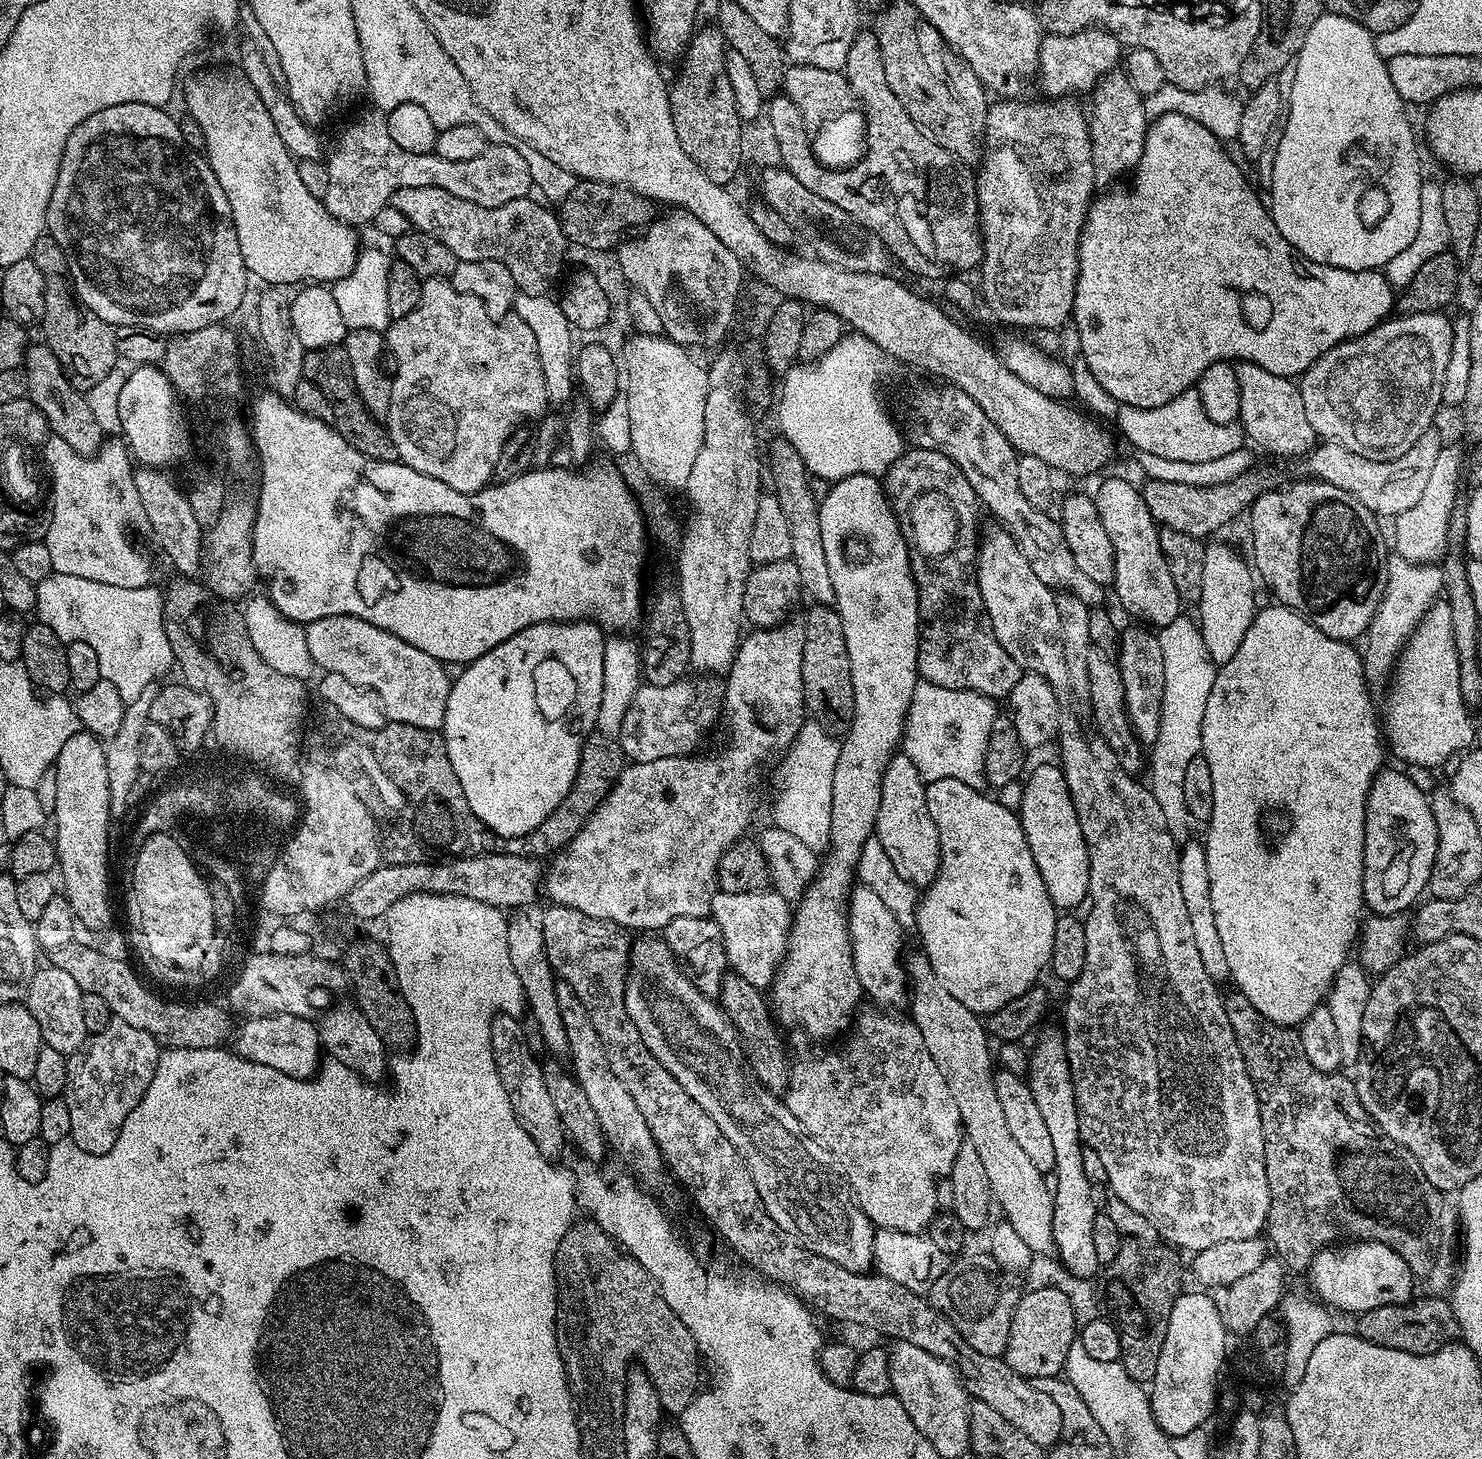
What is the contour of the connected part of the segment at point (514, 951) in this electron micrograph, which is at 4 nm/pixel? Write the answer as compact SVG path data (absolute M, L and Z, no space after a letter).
M524 916L511 917L507 926L507 945L509 947L510 964L522 983L522 988L530 1015L537 1019L545 1040L547 1051L554 1056L567 1053L566 1028L562 1023L561 1008L557 1000L557 979L555 972L546 958L545 943L537 923L532 923Z

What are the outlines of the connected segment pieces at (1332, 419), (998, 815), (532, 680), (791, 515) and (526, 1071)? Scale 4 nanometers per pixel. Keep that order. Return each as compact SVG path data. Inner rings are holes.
M1444 312L1396 314L1381 320L1366 334L1343 340L1318 357L1298 380L1306 422L1310 422L1317 437L1338 442L1346 446L1346 450L1374 462L1402 458L1422 434L1430 431L1436 411L1442 408L1442 382L1446 362L1450 359L1454 327L1453 321L1446 317Z
M938 778L931 781L926 787L926 806L930 806L930 818L934 818L934 826L938 830L940 839L940 869L938 874L928 885L920 905L916 908L916 932L920 935L919 947L922 949L930 966L934 966L934 974L938 974L938 982L962 1002L970 1011L977 1014L987 1014L998 1010L998 1006L1006 1006L1018 994L1026 994L1039 980L1040 975L1052 962L1052 951L1054 950L1054 926L1058 909L1056 903L1050 898L1046 890L1046 882L1042 882L1042 874L1038 874L1038 862L1034 862L1034 854L1030 854L1030 842L1026 842L1026 834L1020 825L1020 817L1015 811L1012 812L1004 804L991 800L979 788L966 786L966 782L958 782L958 778Z
M587 620L535 624L479 656L467 665L462 678L450 684L442 729L444 745L450 766L462 782L462 794L487 831L527 838L570 794L580 769L582 746L593 735L598 706L602 706L605 639L601 625Z
M776 438L772 449L767 449L766 460L772 463L772 484L782 511L790 522L790 538L793 538L791 559L798 566L800 586L813 597L815 603L835 605L834 581L830 578L830 565L826 563L826 550L822 547L822 522L820 521L820 500L812 493L813 481L808 467L802 462L798 450L783 438Z
M497 1014L492 1018L490 1026L490 1050L494 1058L494 1066L498 1078L504 1084L504 1093L508 1095L508 1107L511 1108L522 1130L534 1138L540 1153L549 1158L556 1155L566 1146L566 1135L558 1113L554 1110L554 1103L546 1090L541 1061L530 1052L522 1035L520 1020L515 1016Z

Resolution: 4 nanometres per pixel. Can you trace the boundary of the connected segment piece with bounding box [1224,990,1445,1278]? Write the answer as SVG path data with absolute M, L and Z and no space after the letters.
M1238 990L1224 996L1224 1009L1260 1103L1266 1182L1270 1186L1266 1240L1275 1259L1285 1269L1303 1273L1321 1247L1329 1243L1328 1236L1340 1236L1336 1238L1382 1242L1394 1254L1402 1254L1402 1262L1410 1266L1413 1277L1430 1275L1440 1252L1445 1197L1422 1174L1414 1154L1378 1131L1358 1098L1355 1079L1310 1066L1295 1031L1265 1020Z

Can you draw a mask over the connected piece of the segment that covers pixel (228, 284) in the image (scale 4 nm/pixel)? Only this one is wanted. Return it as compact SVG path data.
M122 102L118 106L106 106L106 110L98 110L98 114L90 114L73 130L70 138L66 138L54 194L50 194L46 232L54 238L54 242L58 242L58 246L62 246L62 254L66 254L68 274L80 303L113 326L142 326L165 334L202 330L211 324L224 324L227 316L234 315L243 306L244 295L248 292L250 273L238 246L230 202L226 202L226 194L222 186L218 186L218 178L214 178L214 170L208 165L207 159L199 151L188 148L177 117L172 117L164 108L155 108L142 102Z

